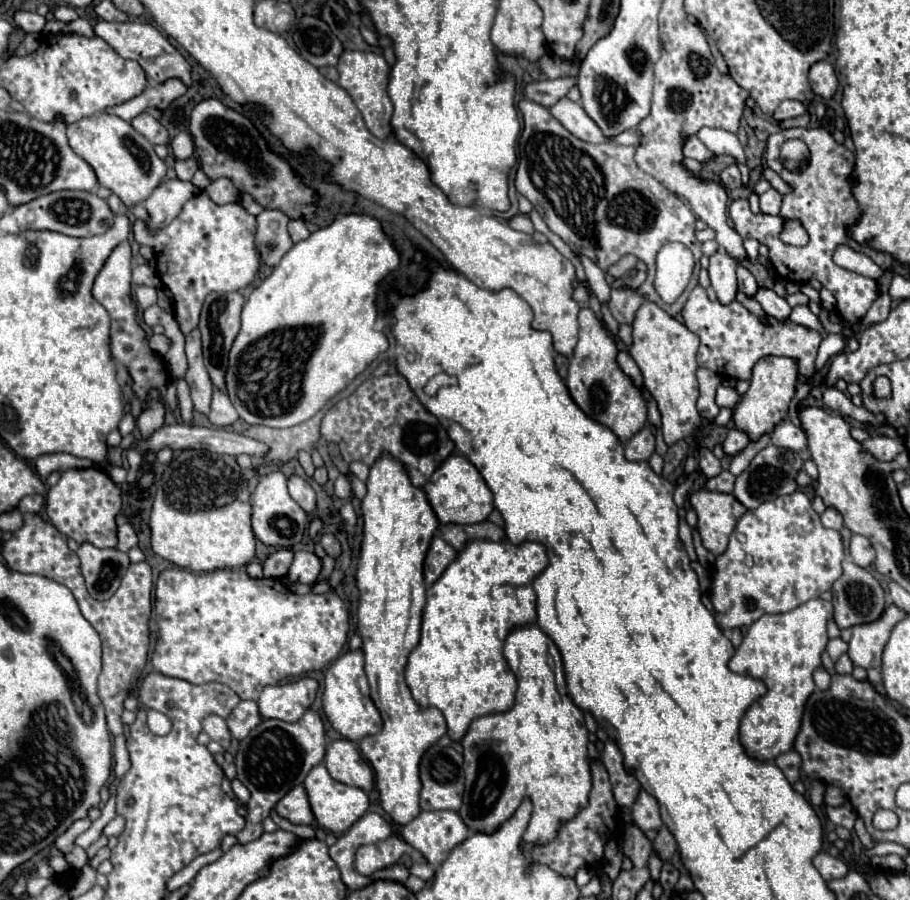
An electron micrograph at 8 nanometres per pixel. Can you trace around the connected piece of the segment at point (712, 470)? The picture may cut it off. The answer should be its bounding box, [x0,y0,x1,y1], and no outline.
[699,449,721,477]

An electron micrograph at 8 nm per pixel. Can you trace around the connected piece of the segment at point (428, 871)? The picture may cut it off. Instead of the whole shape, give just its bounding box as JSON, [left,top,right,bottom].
[409,863,433,881]

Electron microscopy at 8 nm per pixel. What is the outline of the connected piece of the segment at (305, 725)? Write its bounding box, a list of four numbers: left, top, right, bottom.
[235,711,325,843]

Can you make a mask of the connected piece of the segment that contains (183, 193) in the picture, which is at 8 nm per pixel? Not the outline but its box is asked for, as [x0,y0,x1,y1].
[143,177,197,231]

